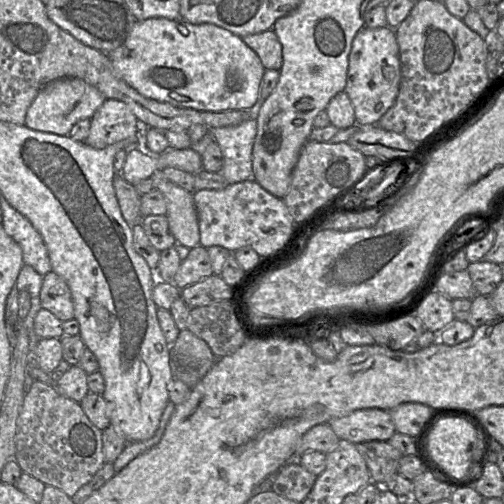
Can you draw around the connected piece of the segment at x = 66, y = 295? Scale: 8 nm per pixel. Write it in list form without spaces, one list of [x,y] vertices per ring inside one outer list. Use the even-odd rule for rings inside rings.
[[[52,271],[43,276],[40,303],[62,322],[74,319],[70,289],[64,279]]]

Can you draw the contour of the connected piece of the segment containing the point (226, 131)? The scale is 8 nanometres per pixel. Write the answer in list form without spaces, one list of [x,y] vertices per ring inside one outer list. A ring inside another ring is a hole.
[[[249,117],[238,125],[209,128],[223,154],[223,166],[218,172],[229,184],[254,180],[252,149],[257,133],[257,121]]]

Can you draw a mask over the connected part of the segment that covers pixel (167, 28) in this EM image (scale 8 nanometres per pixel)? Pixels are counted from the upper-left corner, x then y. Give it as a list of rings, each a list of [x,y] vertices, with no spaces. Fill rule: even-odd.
[[[153,17],[136,21],[124,43],[107,53],[116,74],[128,85],[136,89],[143,96],[160,102],[170,103],[173,106],[191,108],[202,111],[249,110],[259,100],[260,84],[265,68],[258,55],[245,44],[242,37],[212,23],[193,24],[181,19],[167,19]]]

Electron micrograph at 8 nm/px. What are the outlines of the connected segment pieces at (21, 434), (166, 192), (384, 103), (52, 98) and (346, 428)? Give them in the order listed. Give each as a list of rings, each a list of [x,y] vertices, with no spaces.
[[[34,380],[28,386],[15,433],[14,460],[22,473],[72,497],[105,463],[102,431],[85,415],[78,402],[60,395],[48,384]]]
[[[161,171],[153,174],[151,178],[155,189],[165,197],[166,217],[170,232],[176,241],[189,249],[200,245],[199,222],[193,193],[165,179]]]
[[[365,26],[357,32],[352,41],[344,92],[354,107],[358,125],[376,124],[396,101],[401,81],[401,66],[394,29],[389,26]]]
[[[60,78],[44,85],[29,106],[25,125],[33,130],[69,135],[79,120],[91,118],[106,97],[95,86],[81,78]]]
[[[360,409],[328,422],[340,440],[353,444],[368,441],[388,441],[396,429],[389,410]]]

